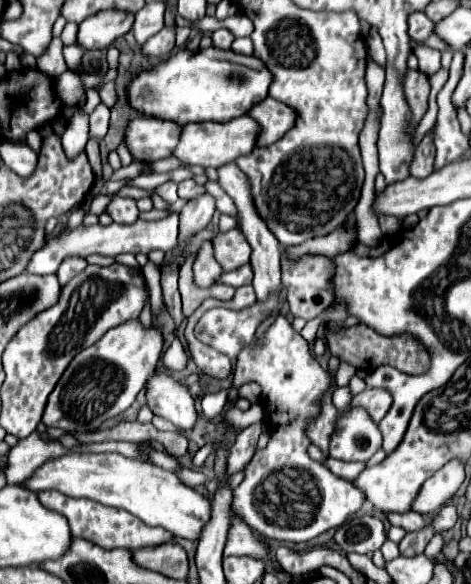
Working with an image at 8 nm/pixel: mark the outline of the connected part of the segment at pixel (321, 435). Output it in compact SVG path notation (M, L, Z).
M332 389L326 393L324 401L322 401L322 411L320 415L310 422L308 427L308 435L310 441L314 445L318 445L324 453L328 453L328 443L330 443L330 435L334 433L334 425L336 425L336 417L340 415L340 411L332 405Z

